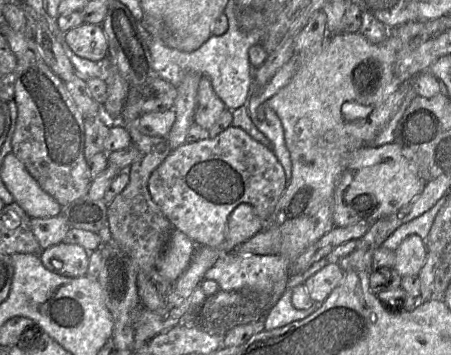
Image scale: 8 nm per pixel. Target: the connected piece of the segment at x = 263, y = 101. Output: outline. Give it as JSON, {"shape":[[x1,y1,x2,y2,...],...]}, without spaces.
{"shape":[[297,56,284,64,273,78,263,87,255,87,247,101,249,116,254,125,269,139,271,149,283,166,287,182,291,179,292,162,285,144,284,129,269,100,286,86,299,66]]}

